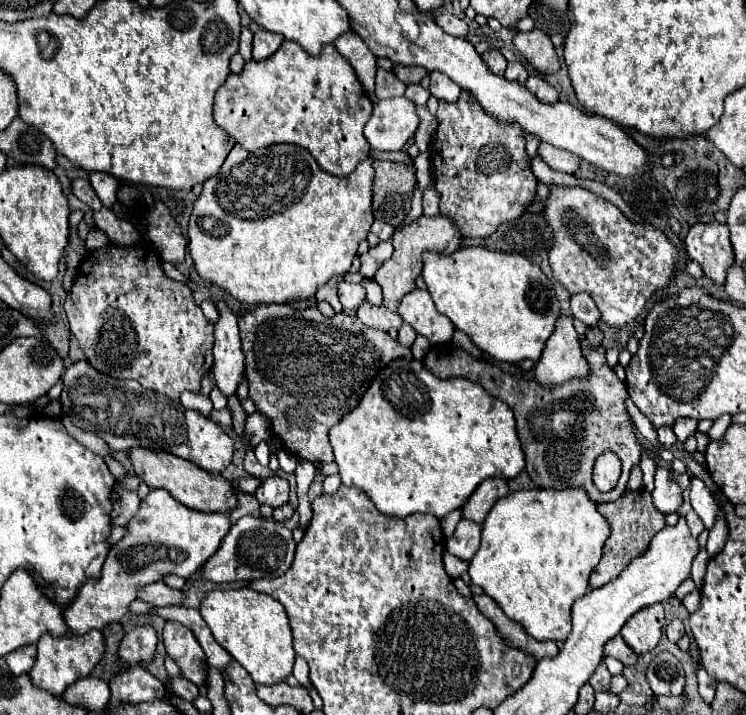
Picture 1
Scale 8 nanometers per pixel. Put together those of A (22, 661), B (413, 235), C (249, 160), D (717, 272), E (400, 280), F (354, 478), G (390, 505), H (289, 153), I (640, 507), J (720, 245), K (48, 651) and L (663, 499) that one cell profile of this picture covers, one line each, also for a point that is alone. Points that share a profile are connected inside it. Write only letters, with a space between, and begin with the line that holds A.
A
B E
C H
D J
F G
I
K
L

